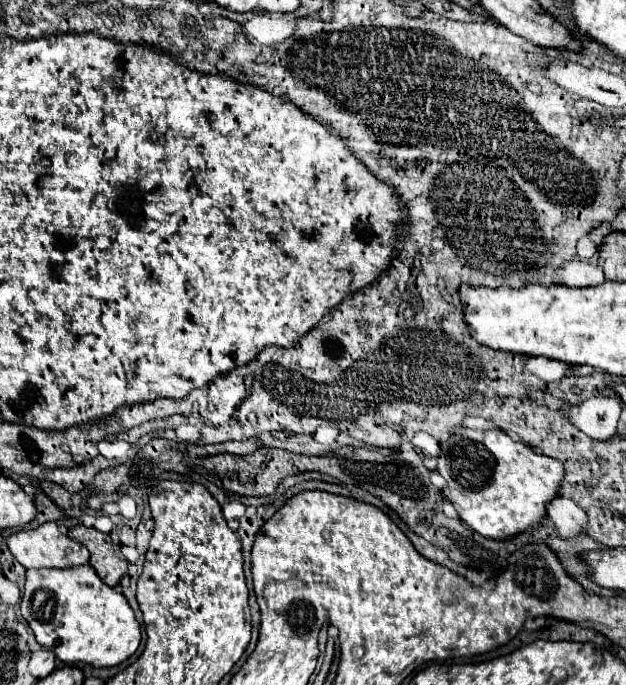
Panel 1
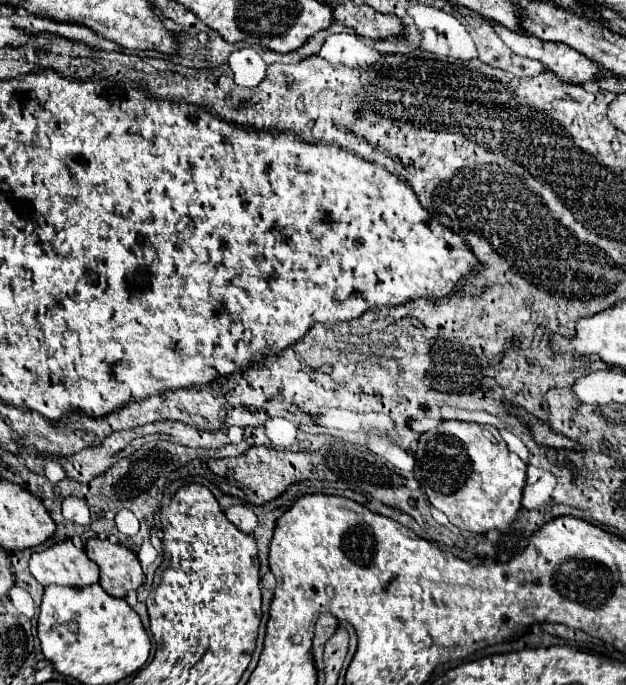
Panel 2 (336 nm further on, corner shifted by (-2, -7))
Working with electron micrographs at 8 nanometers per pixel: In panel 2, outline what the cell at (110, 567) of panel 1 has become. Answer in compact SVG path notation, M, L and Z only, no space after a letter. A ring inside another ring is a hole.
M88 539L84 549L88 557L98 563L100 585L108 595L124 599L126 593L136 591L144 583L140 561L128 547L110 543L108 539Z

